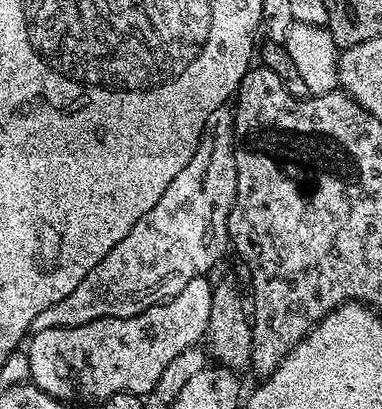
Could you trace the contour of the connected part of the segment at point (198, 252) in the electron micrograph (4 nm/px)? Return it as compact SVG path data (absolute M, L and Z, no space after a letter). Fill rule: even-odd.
M224 107L213 111L203 128L203 138L199 140L199 149L185 163L181 175L165 187L165 195L133 223L129 235L61 299L61 303L53 303L46 311L41 311L37 319L33 319L31 329L40 333L46 329L68 329L69 327L81 327L85 323L93 323L97 319L106 317L132 317L149 307L168 301L173 295L177 295L189 283L189 279L210 274L210 269L223 257L223 252L228 252L227 220L231 204L235 201L237 191L237 163L235 162L235 115L230 108Z

